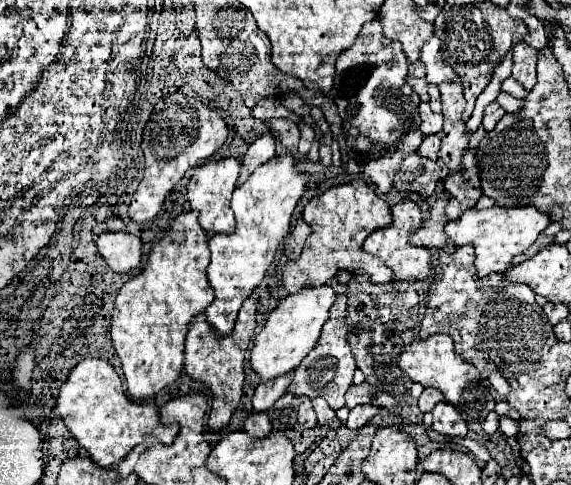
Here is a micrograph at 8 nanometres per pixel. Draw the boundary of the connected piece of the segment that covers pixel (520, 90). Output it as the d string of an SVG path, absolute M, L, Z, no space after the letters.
M512 76L502 82L501 91L506 92L517 99L524 99L528 95L525 88Z

